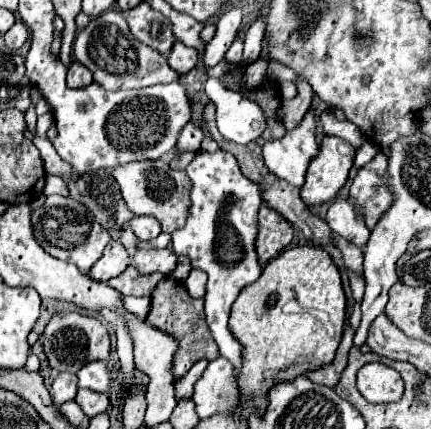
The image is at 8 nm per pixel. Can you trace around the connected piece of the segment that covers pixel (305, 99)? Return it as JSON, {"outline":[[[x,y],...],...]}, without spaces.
{"outline":[[[297,75],[297,97],[291,101],[283,101],[281,109],[279,109],[279,119],[287,129],[297,127],[297,117],[303,117],[303,113],[307,113],[307,109],[311,107],[311,99],[313,99],[313,89],[311,85]]]}

